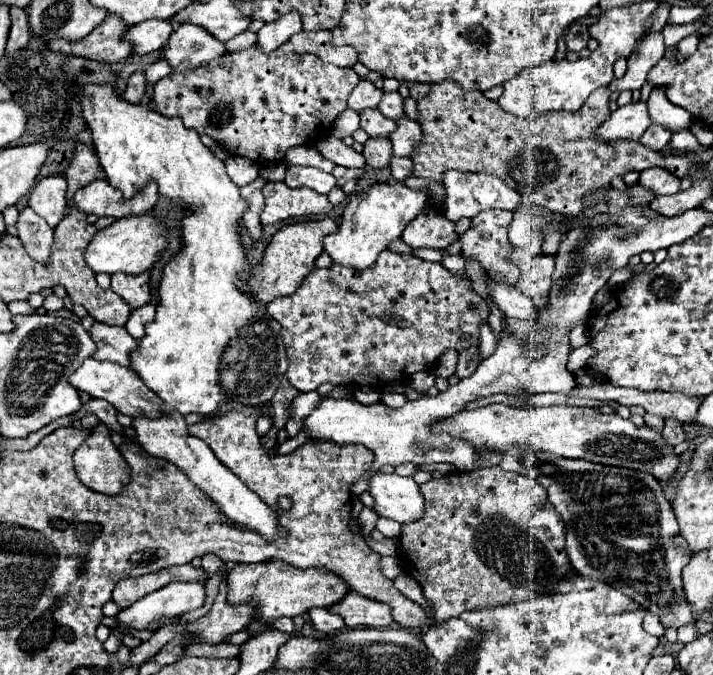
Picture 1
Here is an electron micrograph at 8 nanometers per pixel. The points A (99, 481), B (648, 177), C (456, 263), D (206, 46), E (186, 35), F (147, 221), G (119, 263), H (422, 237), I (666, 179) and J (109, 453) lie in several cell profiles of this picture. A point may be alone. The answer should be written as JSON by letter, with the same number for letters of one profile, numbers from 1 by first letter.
{"A":1,"B":2,"C":3,"D":4,"E":4,"F":5,"G":5,"H":6,"I":2,"J":1}

